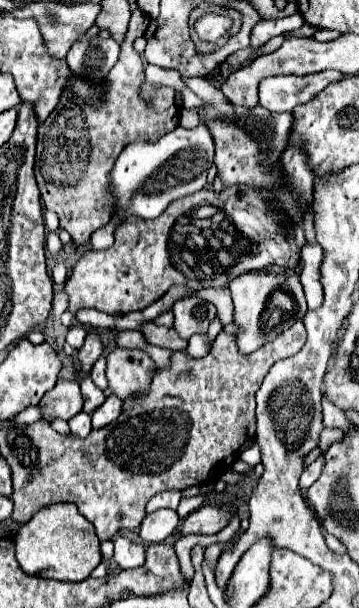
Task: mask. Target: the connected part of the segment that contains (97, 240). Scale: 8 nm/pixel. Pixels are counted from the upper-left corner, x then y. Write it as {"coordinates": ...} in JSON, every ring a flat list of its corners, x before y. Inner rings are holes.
{"coordinates":[[111,219,105,227,97,229,97,231,91,235,91,249,95,249,95,251,107,249,107,247,113,243,113,231,115,231,115,225,113,225,113,219]]}

